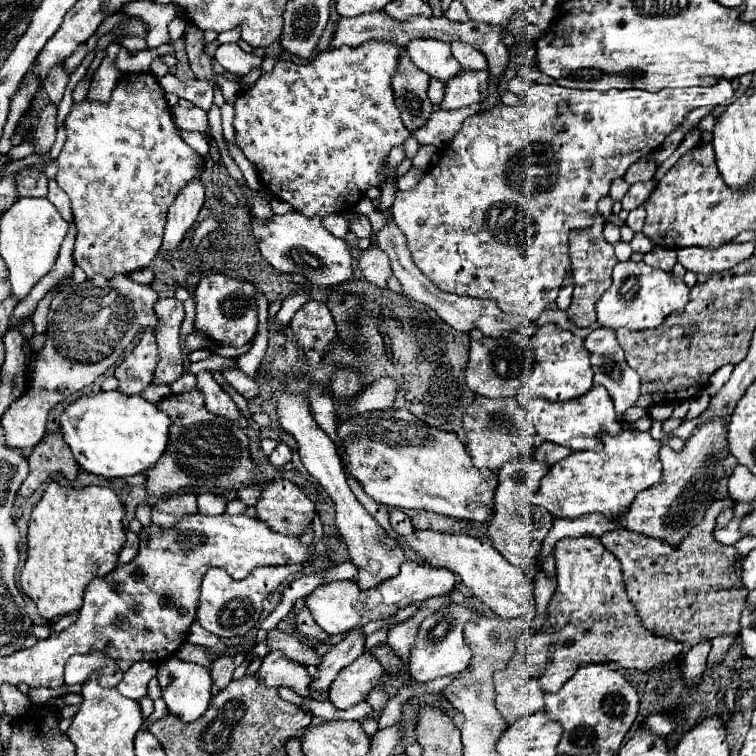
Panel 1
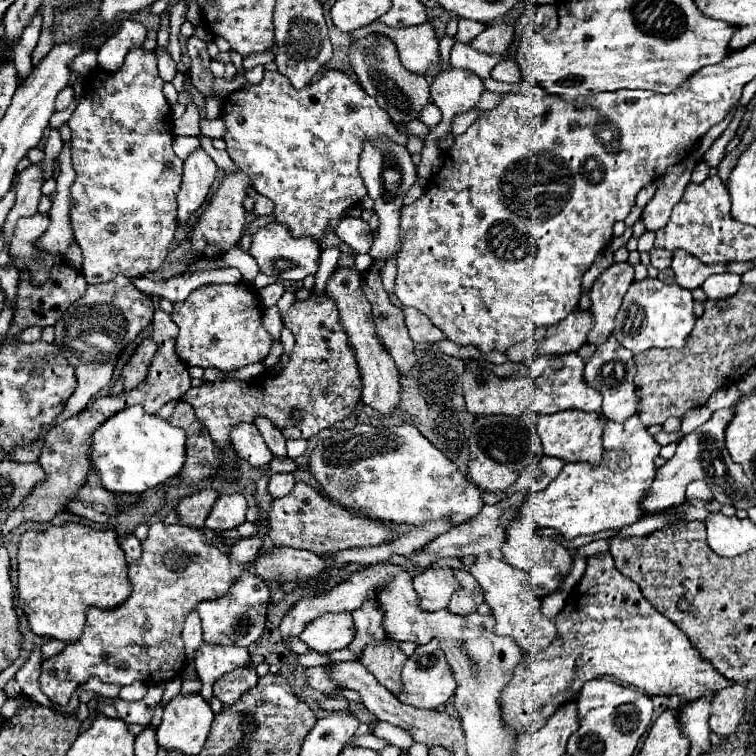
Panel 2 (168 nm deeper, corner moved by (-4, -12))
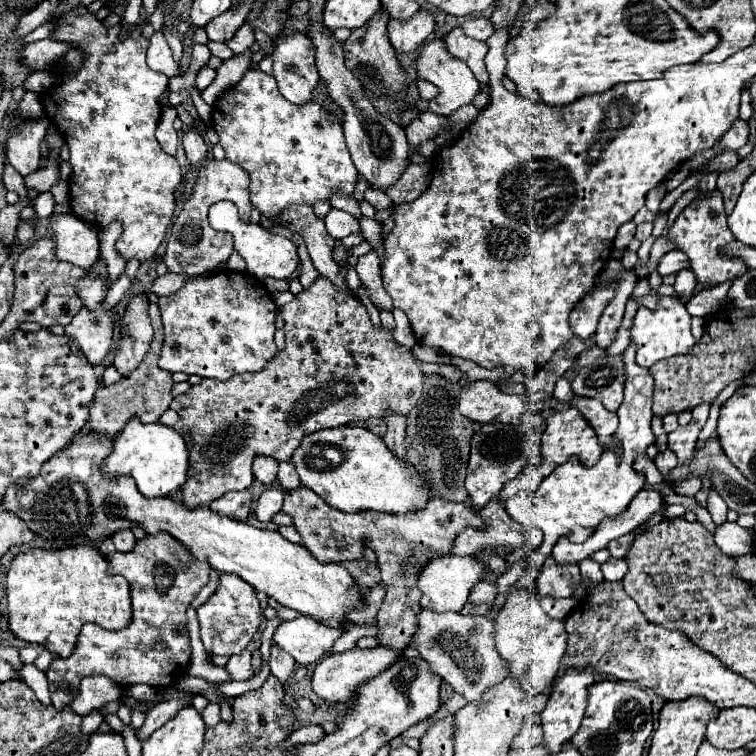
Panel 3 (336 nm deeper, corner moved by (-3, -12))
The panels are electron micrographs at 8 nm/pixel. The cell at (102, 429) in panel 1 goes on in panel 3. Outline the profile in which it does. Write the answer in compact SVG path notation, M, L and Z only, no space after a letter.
M138 416L130 418L128 424L116 434L114 450L102 464L102 474L108 480L130 476L134 478L138 490L148 498L168 496L176 492L186 482L186 472L188 472L188 450L184 436L160 422L142 424Z

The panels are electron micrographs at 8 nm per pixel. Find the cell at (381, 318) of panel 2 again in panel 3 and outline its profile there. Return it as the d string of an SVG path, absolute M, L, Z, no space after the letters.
M318 276L314 280L314 284L308 288L308 290L302 290L300 294L296 294L296 298L292 302L288 302L286 306L280 308L280 314L284 318L284 332L286 332L286 348L282 352L278 352L264 370L260 372L246 372L246 374L238 374L238 376L232 376L230 380L222 382L222 380L202 380L198 386L192 386L186 394L180 394L180 396L174 396L170 408L178 412L186 432L192 434L192 440L194 440L194 448L190 452L190 470L188 470L188 480L186 484L182 486L182 500L184 500L184 506L186 508L198 508L198 506L208 506L212 500L220 498L222 494L230 492L230 490L246 490L250 486L250 482L254 480L254 474L252 474L252 460L254 456L258 454L266 454L266 456L272 456L276 460L286 460L294 454L294 450L300 446L302 438L306 438L308 434L312 432L318 432L318 430L324 430L324 428L336 428L336 426L342 426L342 424L348 424L348 422L362 422L362 420L368 420L368 418L382 418L388 410L392 412L404 412L408 414L416 402L420 400L420 392L422 392L422 370L420 370L420 360L414 356L412 350L408 350L406 346L398 344L394 340L394 332L384 328L384 326L374 326L366 308L362 306L362 302L354 296L342 296L342 292L334 292L334 286Z

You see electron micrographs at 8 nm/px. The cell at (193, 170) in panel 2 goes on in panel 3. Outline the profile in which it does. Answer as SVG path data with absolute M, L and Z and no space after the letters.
M190 128L184 134L182 144L184 144L184 150L186 150L186 156L188 156L188 162L190 164L200 164L202 160L206 160L208 148L206 148L204 138L202 138L202 134L200 134L198 128Z

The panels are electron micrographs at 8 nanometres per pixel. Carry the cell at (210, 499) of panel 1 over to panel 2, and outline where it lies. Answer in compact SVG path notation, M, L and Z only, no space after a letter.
M241 494L219 496L205 520L205 528L215 530L215 532L233 530L245 522L245 512L247 512L245 496Z

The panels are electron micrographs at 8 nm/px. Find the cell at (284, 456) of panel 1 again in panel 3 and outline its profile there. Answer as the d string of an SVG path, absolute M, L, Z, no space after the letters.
M276 486L266 488L266 490L260 494L260 498L258 498L258 502L256 502L256 508L254 508L258 520L262 520L262 522L264 522L264 520L272 520L272 516L282 510L282 502L284 502L284 492L282 492L282 488L276 488Z

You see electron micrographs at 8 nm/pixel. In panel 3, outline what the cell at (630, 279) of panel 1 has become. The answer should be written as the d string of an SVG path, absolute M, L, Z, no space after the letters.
M658 296L658 306L654 310L646 306L638 308L630 326L630 340L636 344L636 362L642 368L650 368L658 360L688 354L696 342L690 330L690 318L692 316L688 314L686 304L676 296Z

